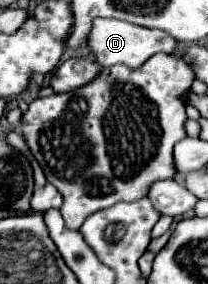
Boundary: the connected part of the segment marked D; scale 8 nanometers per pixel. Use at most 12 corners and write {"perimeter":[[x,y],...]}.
{"perimeter":[[95,18],[87,48],[101,66],[139,68],[175,52],[161,30]]}

